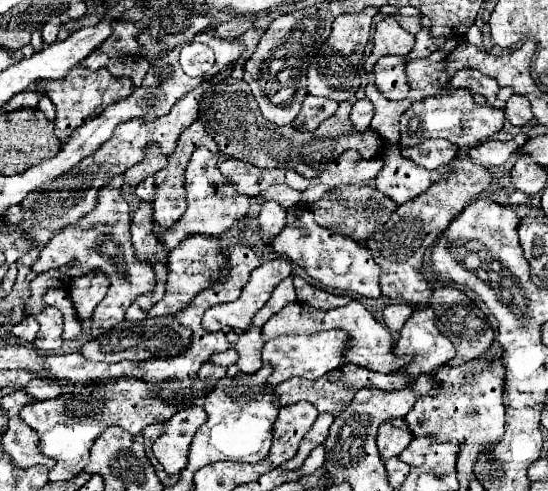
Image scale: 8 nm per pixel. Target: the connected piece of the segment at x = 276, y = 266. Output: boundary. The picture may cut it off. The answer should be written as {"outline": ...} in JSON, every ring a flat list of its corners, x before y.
{"outline":[[287,259,263,263,261,267,257,267,257,271,253,271,239,301,211,307,203,315,203,329,219,331,223,327,249,327,253,315,267,303,273,289,283,279,287,279,289,273,291,265]]}

